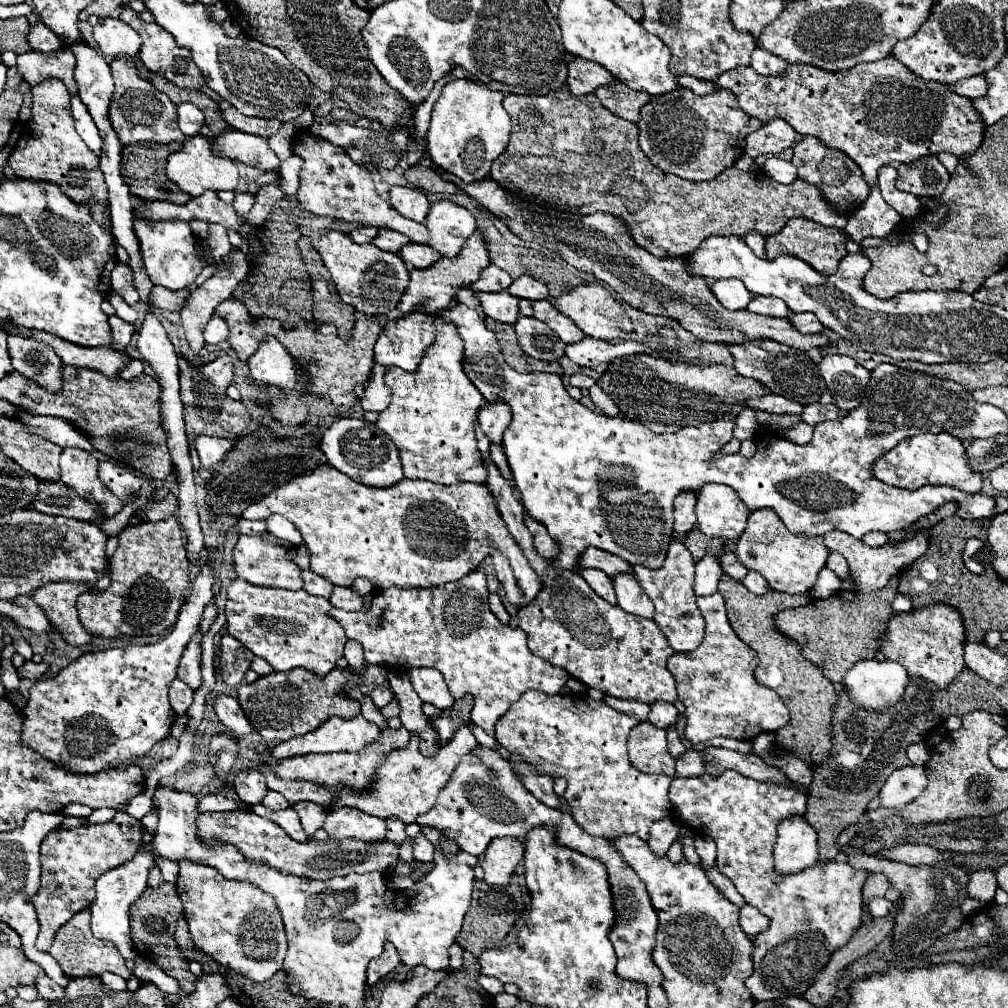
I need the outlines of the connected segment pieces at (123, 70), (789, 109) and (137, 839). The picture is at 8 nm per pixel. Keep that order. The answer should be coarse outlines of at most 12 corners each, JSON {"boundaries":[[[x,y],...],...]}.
{"boundaries":[[[113,60],[109,118],[123,146],[185,142],[177,106]],[[893,56],[845,72],[789,64],[721,74],[747,114],[783,118],[863,170],[845,232],[901,216],[877,170],[971,156],[983,118]],[[127,812],[41,842],[31,898],[37,948],[95,900],[95,880],[129,862],[143,826]]]}

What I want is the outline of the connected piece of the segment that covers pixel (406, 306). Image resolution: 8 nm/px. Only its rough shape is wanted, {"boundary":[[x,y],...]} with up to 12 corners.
{"boundary":[[483,232],[411,272],[399,312],[447,308],[489,266]]}

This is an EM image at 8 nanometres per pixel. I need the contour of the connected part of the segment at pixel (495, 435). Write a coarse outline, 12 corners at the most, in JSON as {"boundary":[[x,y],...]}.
{"boundary":[[503,400],[485,402],[479,426],[493,442],[501,442],[511,424]]}

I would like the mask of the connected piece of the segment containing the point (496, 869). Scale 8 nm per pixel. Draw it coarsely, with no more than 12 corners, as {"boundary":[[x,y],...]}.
{"boundary":[[493,838],[481,858],[485,882],[505,886],[523,860],[523,842]]}

